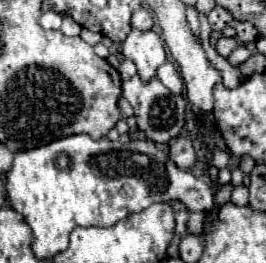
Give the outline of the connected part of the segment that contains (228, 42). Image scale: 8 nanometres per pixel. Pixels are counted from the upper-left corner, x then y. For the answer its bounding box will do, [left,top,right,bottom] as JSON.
[216,38,238,58]

